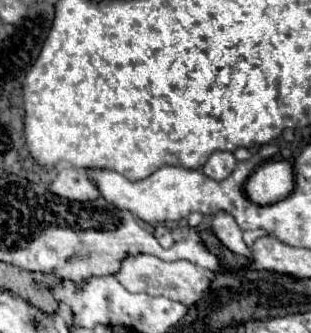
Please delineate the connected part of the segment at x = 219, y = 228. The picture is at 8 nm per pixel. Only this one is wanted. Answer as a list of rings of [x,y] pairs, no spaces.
[[[219,211],[213,217],[213,233],[229,251],[243,255],[243,257],[251,257],[251,249],[243,241],[243,231],[239,229],[237,221],[229,213]]]

